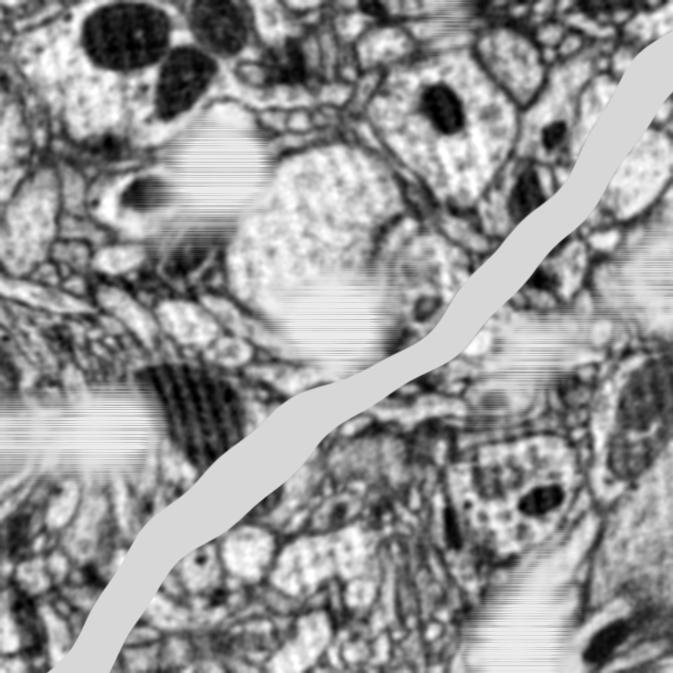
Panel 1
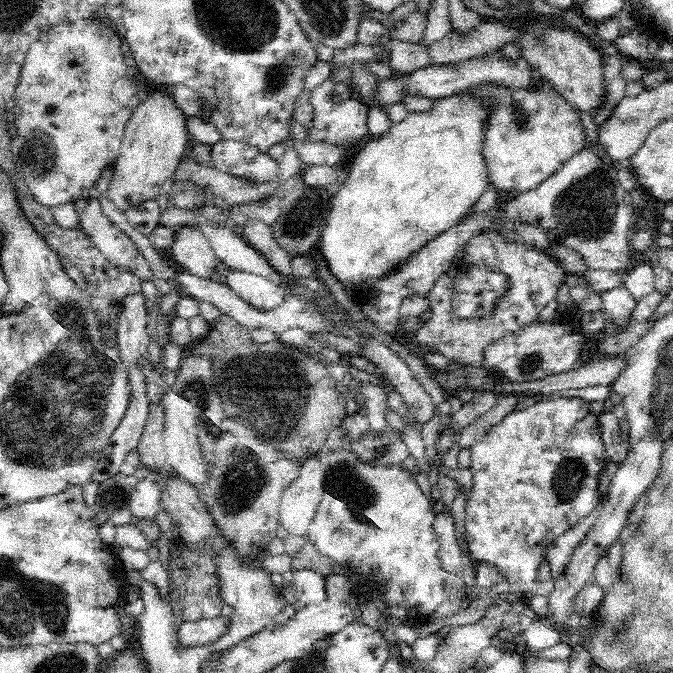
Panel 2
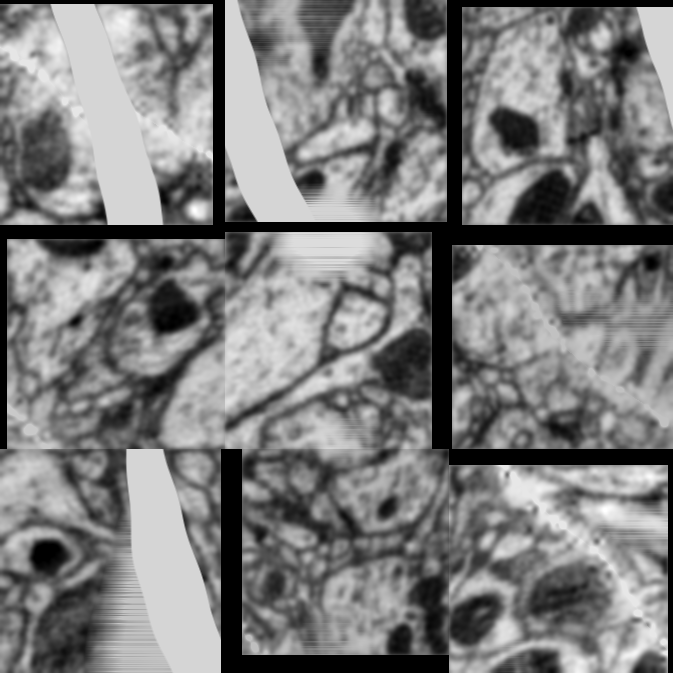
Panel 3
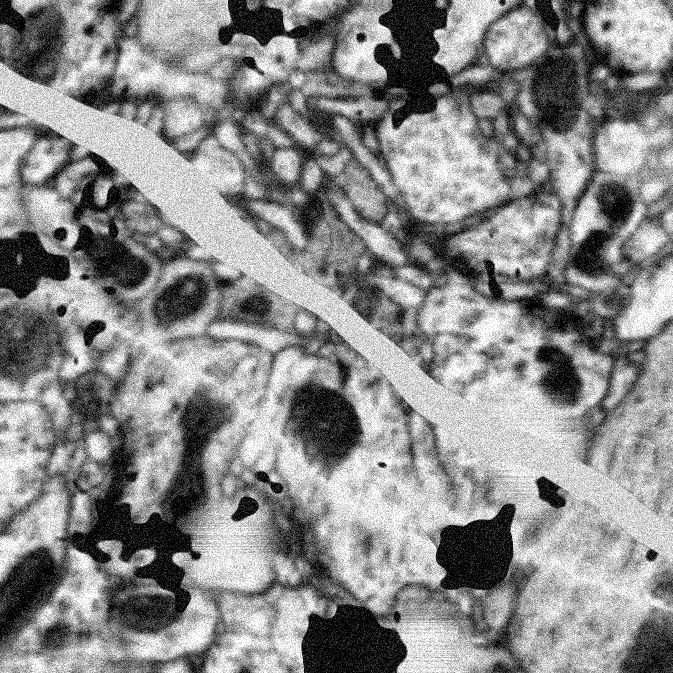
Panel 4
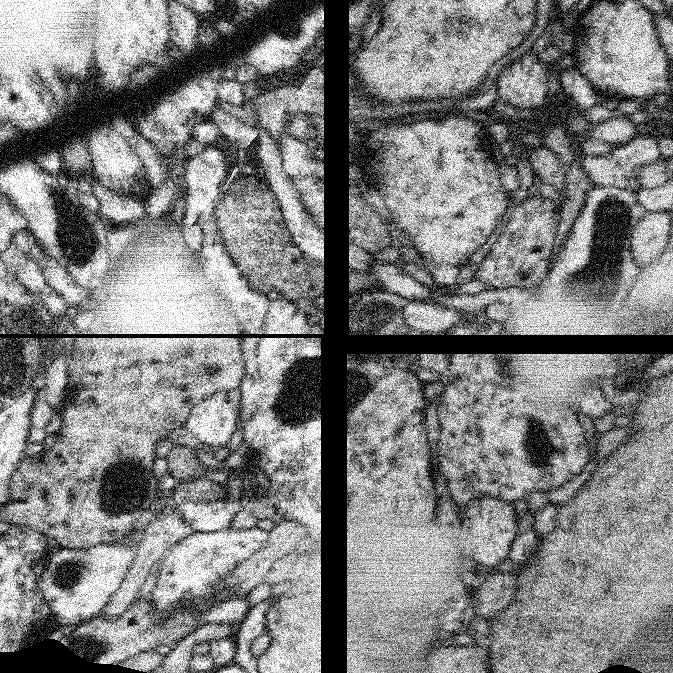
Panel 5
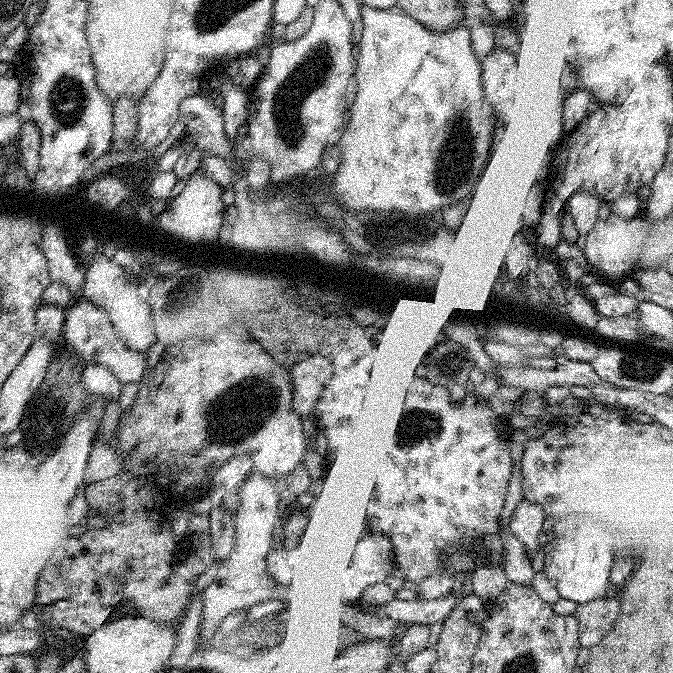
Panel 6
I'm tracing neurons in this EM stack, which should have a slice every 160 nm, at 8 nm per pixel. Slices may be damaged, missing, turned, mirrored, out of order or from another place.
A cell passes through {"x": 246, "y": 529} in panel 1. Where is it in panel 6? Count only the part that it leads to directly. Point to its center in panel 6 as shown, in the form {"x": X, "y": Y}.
{"x": 278, "y": 442}

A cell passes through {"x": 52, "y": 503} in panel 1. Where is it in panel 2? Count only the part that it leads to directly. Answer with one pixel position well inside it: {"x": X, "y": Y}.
{"x": 144, "y": 503}

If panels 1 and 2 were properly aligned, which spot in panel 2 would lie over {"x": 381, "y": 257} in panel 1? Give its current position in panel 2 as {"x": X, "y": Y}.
{"x": 437, "y": 248}

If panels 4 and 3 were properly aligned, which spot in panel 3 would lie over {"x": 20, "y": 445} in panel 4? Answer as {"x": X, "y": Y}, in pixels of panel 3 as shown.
{"x": 534, "y": 54}

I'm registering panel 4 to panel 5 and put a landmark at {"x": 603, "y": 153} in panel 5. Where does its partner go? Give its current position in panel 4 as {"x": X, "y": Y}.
{"x": 610, "y": 131}

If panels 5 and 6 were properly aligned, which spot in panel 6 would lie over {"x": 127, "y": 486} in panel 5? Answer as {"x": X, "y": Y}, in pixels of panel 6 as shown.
{"x": 194, "y": 533}

